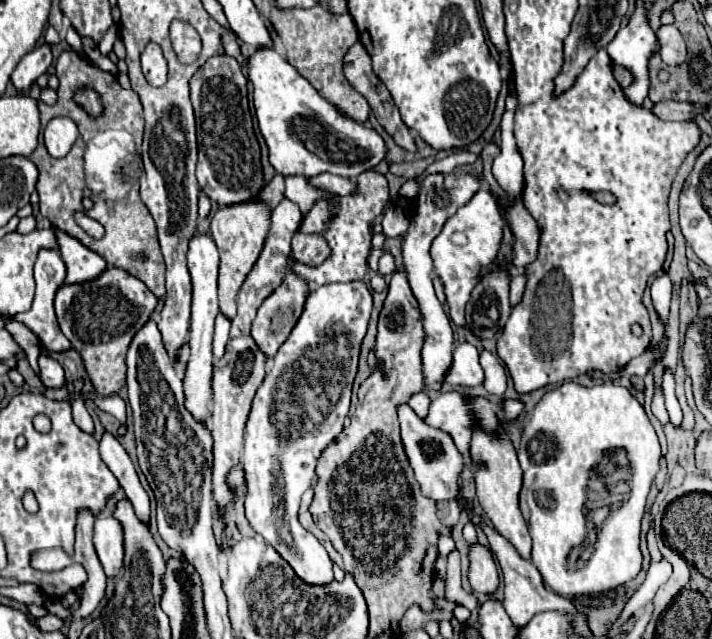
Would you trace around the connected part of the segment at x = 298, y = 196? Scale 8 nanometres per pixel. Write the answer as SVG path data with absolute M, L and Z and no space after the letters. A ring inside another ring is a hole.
M296 176L296 178L286 178L286 198L296 202L302 210L302 214L306 214L312 208L312 202L316 202L316 198L322 196L330 196L330 192L324 190L316 190L312 188L304 176Z

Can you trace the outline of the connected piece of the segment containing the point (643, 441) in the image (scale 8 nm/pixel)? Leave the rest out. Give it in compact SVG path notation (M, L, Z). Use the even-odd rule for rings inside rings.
M564 382L560 388L546 392L544 398L534 406L530 414L530 422L524 428L522 442L518 448L518 460L524 472L524 486L520 492L520 510L528 524L532 536L532 562L540 570L544 582L560 596L582 596L582 594L600 594L614 590L626 582L630 582L642 566L640 554L640 520L644 514L646 498L654 476L658 472L658 458L660 458L660 444L652 424L648 422L644 408L638 400L622 386L612 382L604 382L598 386L580 386L574 382ZM608 446L620 446L626 450L628 460L632 462L632 490L620 512L616 512L616 520L610 520L596 532L596 542L592 546L592 554L586 556L578 554L572 558L572 552L586 542L588 522L584 514L586 490L588 490L588 470L592 464L600 462L600 454L608 450Z

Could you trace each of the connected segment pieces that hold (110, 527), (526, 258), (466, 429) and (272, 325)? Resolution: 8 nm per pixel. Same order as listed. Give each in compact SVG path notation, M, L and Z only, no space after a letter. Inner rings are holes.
M96 518L94 522L94 548L108 578L118 576L124 558L122 530L116 518Z
M522 204L508 206L508 220L514 232L514 260L516 268L526 268L538 258L540 246L540 230L536 220L522 208Z
M446 392L446 394L440 394L432 404L430 404L430 412L428 412L428 418L424 420L426 424L450 434L450 438L454 440L458 452L470 462L472 462L472 456L470 456L470 440L472 440L472 432L476 428L488 432L488 434L494 434L494 430L504 430L508 432L508 424L510 422L516 422L518 416L524 412L524 402L522 400L512 400L512 398L504 398L500 402L494 402L492 398L482 398L482 396L468 396L466 392Z
M290 272L290 274L284 278L284 282L260 304L258 314L256 314L254 322L252 322L250 336L252 336L252 340L256 342L258 350L264 352L266 360L270 360L270 358L276 354L276 350L284 344L284 340L288 338L290 330L294 328L296 318L300 318L300 310L302 310L302 306L304 306L306 292L308 292L308 282L306 282L304 278L300 278L298 274ZM294 314L296 314L296 318L294 318Z

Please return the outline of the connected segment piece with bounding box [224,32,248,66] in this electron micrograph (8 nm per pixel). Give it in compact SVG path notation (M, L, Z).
M234 32L228 34L228 38L224 38L224 50L226 50L228 56L233 56L239 62L244 62L244 66L247 66L248 57L242 56L240 50L238 50L238 44L236 44L236 36L234 36Z

